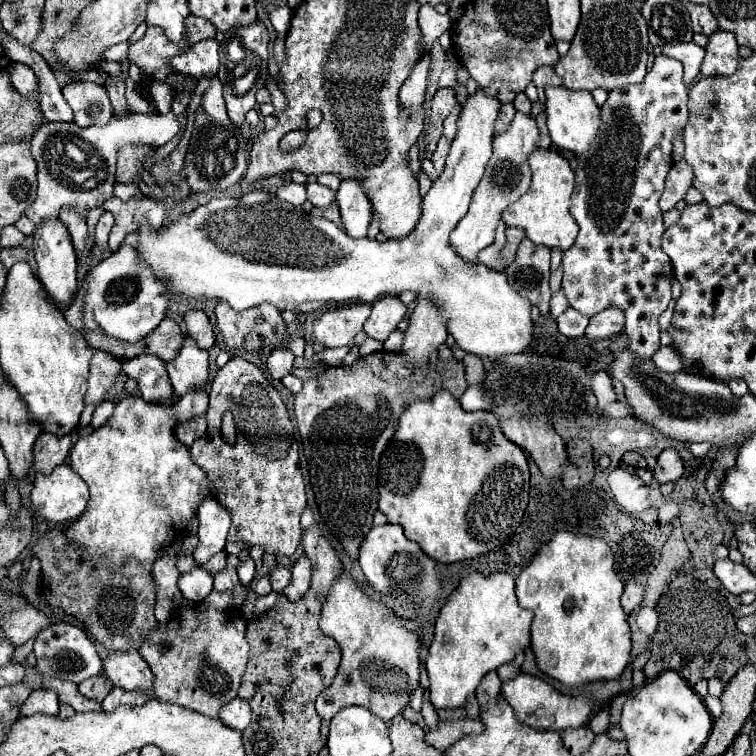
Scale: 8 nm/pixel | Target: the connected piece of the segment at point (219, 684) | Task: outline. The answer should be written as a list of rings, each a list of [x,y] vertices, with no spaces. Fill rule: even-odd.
[[[190,603],[174,609],[172,617],[166,623],[158,625],[138,649],[154,673],[154,697],[160,701],[168,701],[168,703],[192,709],[196,713],[204,713],[208,717],[218,717],[220,707],[236,697],[240,679],[246,669],[248,641],[244,633],[246,633],[246,623],[242,615],[236,611],[234,613],[220,611],[206,603],[198,603],[198,605]]]

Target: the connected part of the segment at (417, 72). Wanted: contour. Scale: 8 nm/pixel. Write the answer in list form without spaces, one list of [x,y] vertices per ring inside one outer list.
[[[424,57],[420,65],[412,71],[412,75],[400,87],[400,103],[406,109],[416,109],[424,103],[426,91],[426,77],[428,77],[428,59]]]

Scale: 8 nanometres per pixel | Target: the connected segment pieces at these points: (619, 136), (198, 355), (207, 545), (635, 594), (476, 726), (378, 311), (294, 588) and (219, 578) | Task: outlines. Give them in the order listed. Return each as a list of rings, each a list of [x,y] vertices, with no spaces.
[[[656,57],[654,67],[646,73],[642,83],[614,89],[608,95],[608,101],[602,105],[600,133],[590,143],[588,151],[578,157],[570,215],[580,225],[580,233],[576,243],[564,251],[562,257],[562,291],[566,293],[570,307],[586,317],[604,311],[604,307],[620,307],[626,315],[624,333],[628,335],[628,349],[638,359],[650,359],[660,349],[658,317],[672,299],[672,263],[660,247],[666,227],[658,201],[664,191],[664,179],[672,169],[672,137],[684,129],[688,118],[689,96],[688,87],[682,83],[682,63],[668,57]]]
[[[186,337],[184,347],[180,349],[178,357],[170,363],[166,363],[174,395],[182,397],[188,391],[204,389],[208,383],[208,351],[198,349],[194,339]]]
[[[206,497],[198,507],[198,519],[198,545],[192,557],[198,565],[204,565],[212,555],[224,549],[230,527],[230,515],[220,503],[216,503],[216,499]]]
[[[626,583],[626,589],[624,589],[624,595],[622,595],[622,609],[626,613],[634,611],[644,599],[644,585],[640,583]]]
[[[460,719],[460,721],[440,721],[434,729],[428,729],[424,735],[424,741],[432,745],[438,751],[446,751],[452,743],[466,735],[474,735],[484,731],[484,725],[480,719]]]
[[[392,295],[382,297],[372,305],[372,315],[364,323],[364,333],[376,341],[386,341],[406,315],[406,305]]]
[[[300,557],[292,567],[292,581],[282,591],[290,601],[298,601],[310,589],[310,561]]]
[[[224,567],[220,573],[214,575],[214,589],[216,591],[230,593],[230,591],[239,591],[240,588],[240,581],[234,567]]]

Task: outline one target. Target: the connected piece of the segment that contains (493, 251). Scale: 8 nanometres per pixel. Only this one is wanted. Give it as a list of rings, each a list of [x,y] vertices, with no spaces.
[[[500,223],[500,227],[496,229],[496,239],[494,239],[494,243],[492,243],[488,249],[484,249],[484,251],[480,253],[480,263],[488,265],[488,267],[494,267],[494,265],[498,263],[498,259],[500,259],[500,249],[502,249],[504,243],[506,243],[504,229],[506,229],[506,225]]]

